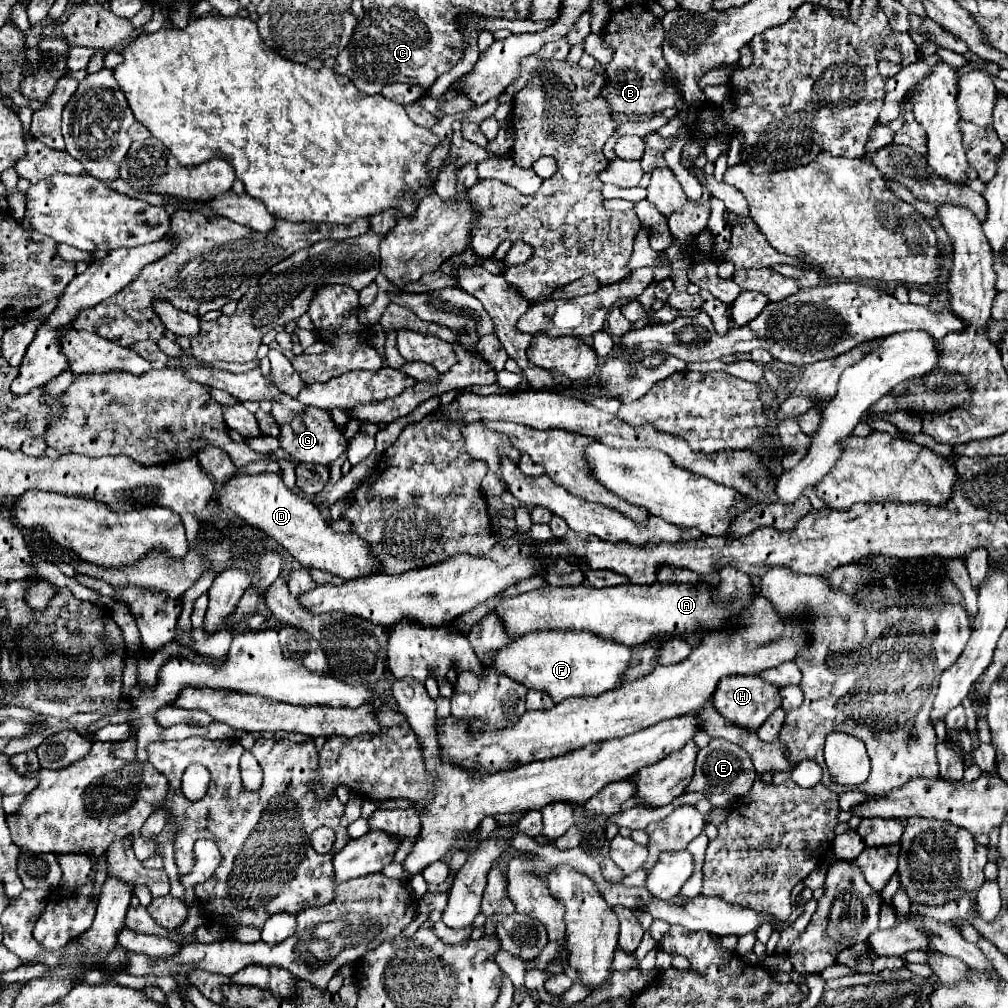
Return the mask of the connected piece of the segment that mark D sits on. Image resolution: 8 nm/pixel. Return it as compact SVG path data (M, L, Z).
M241 474L229 478L219 490L219 502L237 516L275 538L305 568L327 570L343 580L355 580L381 572L381 562L373 556L371 546L353 532L339 534L321 516L315 504L289 490L277 474Z

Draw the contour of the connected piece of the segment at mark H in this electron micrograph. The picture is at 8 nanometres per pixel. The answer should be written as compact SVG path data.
M747 674L747 676L727 676L723 680L719 680L719 688L713 694L713 706L717 708L717 712L721 716L725 716L727 720L739 724L741 728L755 732L765 720L767 716L781 706L781 694L779 694L779 686L765 682L759 674Z

